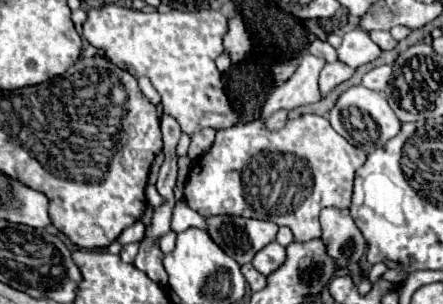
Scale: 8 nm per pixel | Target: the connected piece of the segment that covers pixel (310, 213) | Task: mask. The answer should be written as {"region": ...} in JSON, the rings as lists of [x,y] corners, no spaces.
{"region":[[[302,114],[294,120],[288,120],[282,130],[268,130],[262,120],[252,120],[248,124],[236,124],[226,130],[218,130],[216,140],[208,154],[200,156],[184,186],[184,200],[200,216],[210,218],[218,214],[244,216],[270,220],[278,226],[288,226],[296,242],[308,242],[320,238],[318,214],[326,206],[336,206],[346,210],[350,206],[354,172],[366,160],[366,152],[358,150],[346,138],[342,138],[326,118],[316,114]]]}

